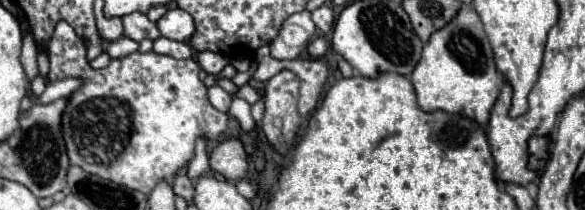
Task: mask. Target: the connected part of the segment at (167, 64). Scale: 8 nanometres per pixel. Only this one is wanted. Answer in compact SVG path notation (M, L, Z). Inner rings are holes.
M60 20L56 24L54 34L48 42L48 56L50 82L64 78L82 80L82 86L68 98L68 104L62 112L62 136L70 164L80 166L82 170L98 178L150 194L160 178L172 180L176 170L192 160L196 138L218 138L226 130L228 116L224 112L218 112L210 104L206 86L198 78L200 66L192 58L176 60L170 56L160 56L156 52L132 52L130 56L110 60L104 70L94 70L84 56L82 40L66 20Z

